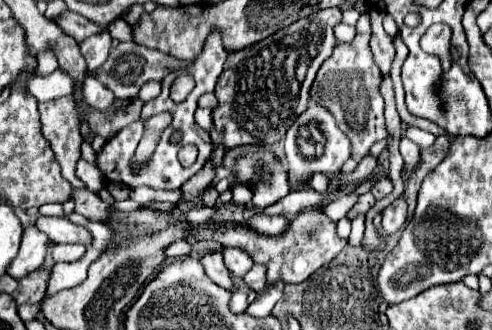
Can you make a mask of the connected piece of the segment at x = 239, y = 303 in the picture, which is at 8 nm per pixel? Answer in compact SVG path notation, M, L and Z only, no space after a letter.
M235 290L232 293L229 307L235 314L244 313L245 308L247 308L247 294L243 290Z

